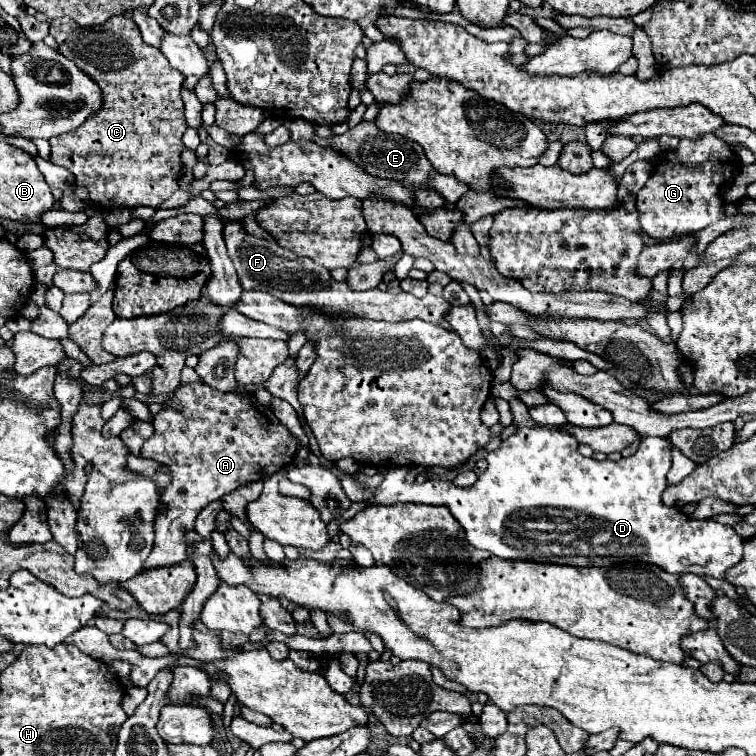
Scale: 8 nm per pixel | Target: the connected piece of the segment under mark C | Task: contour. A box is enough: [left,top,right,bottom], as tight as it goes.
[49,14,187,210]

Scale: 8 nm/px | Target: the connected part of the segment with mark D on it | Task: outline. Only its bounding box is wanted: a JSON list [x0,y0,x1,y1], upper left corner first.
[339,426,743,578]

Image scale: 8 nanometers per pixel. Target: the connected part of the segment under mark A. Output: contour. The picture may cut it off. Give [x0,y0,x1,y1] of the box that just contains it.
[139,382,299,568]

